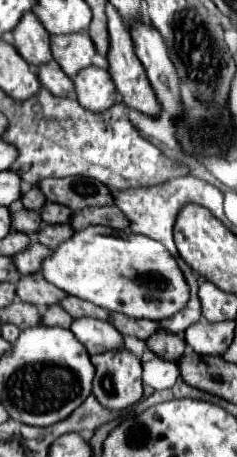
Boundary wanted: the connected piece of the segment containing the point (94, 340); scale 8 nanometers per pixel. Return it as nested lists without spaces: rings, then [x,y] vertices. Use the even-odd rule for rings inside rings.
[[[82,317],[72,323],[70,331],[88,349],[90,355],[110,351],[114,347],[124,347],[122,333],[118,333],[118,329],[110,321]]]

